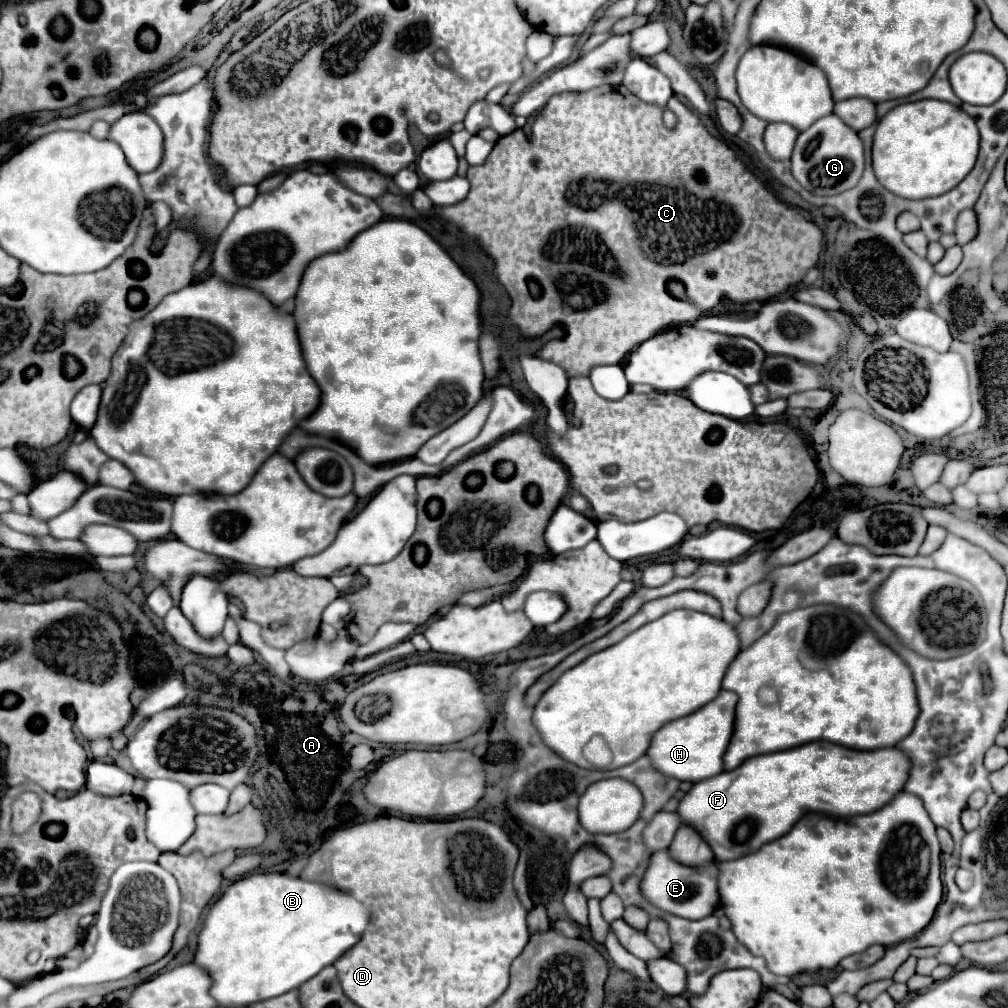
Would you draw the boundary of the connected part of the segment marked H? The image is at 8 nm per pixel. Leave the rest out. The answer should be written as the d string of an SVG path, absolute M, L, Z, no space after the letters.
M722 690L718 698L702 706L700 710L662 726L654 734L646 754L652 758L652 762L656 762L656 768L662 774L668 774L670 778L676 778L682 782L700 782L704 778L718 776L720 772L724 772L722 758L734 734L736 704L738 704L738 696L730 690Z

